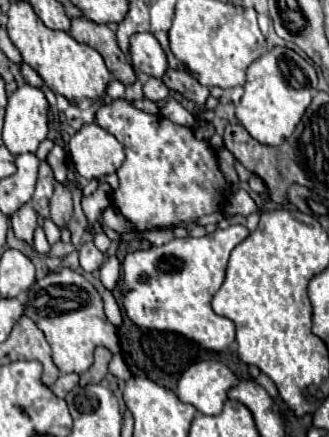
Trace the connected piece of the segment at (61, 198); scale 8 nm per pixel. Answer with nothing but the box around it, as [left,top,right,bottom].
[51,185,73,229]

